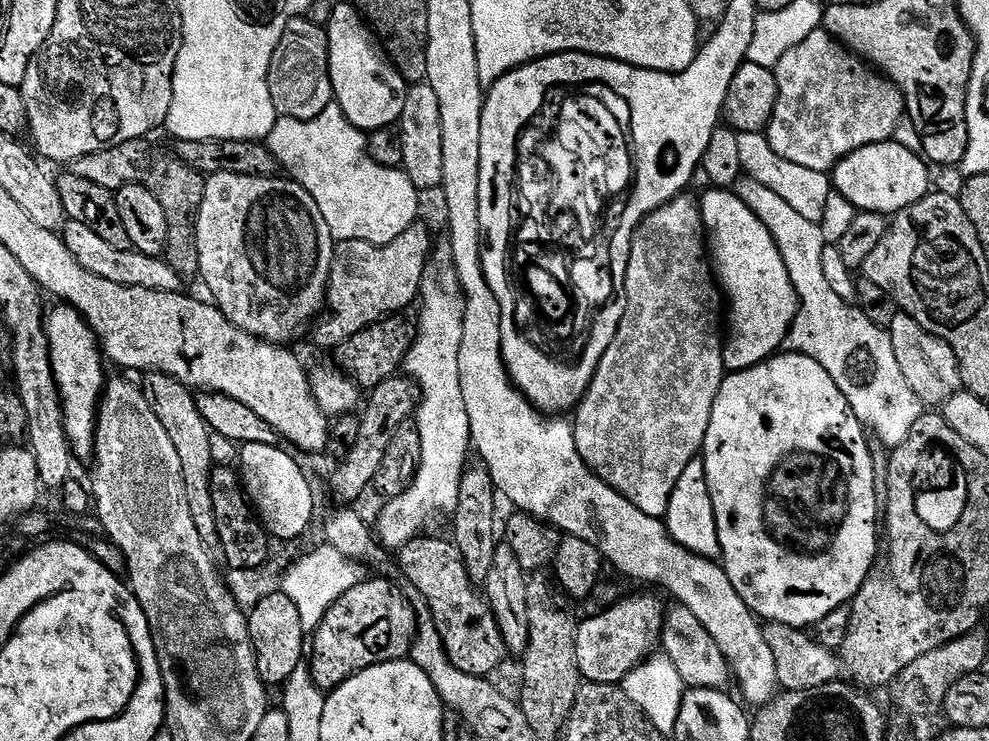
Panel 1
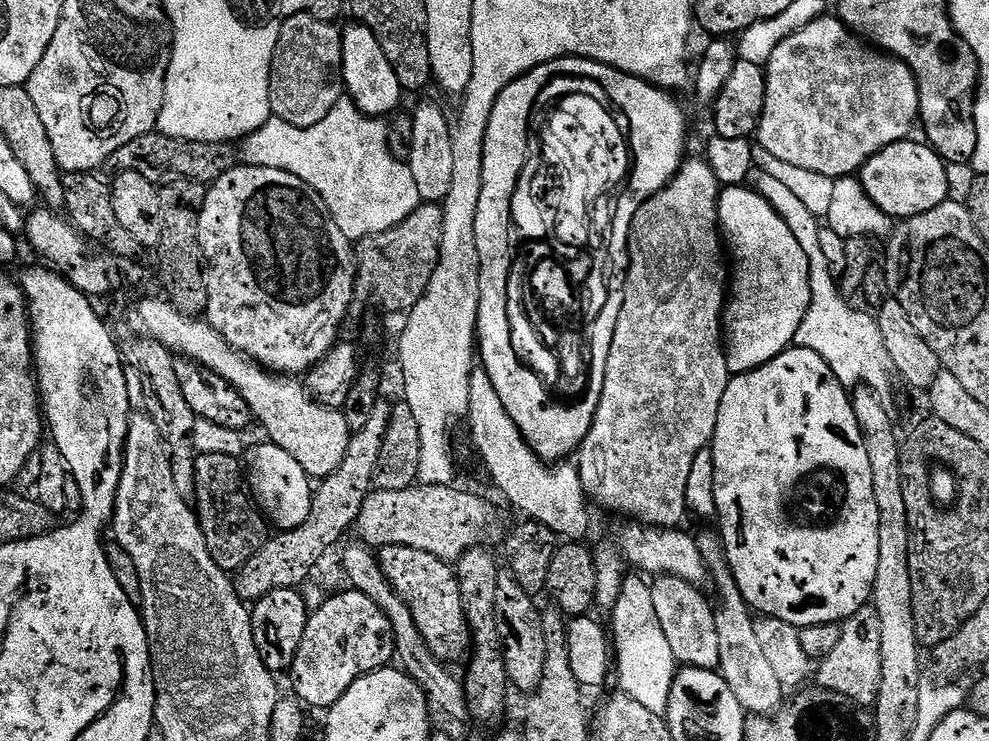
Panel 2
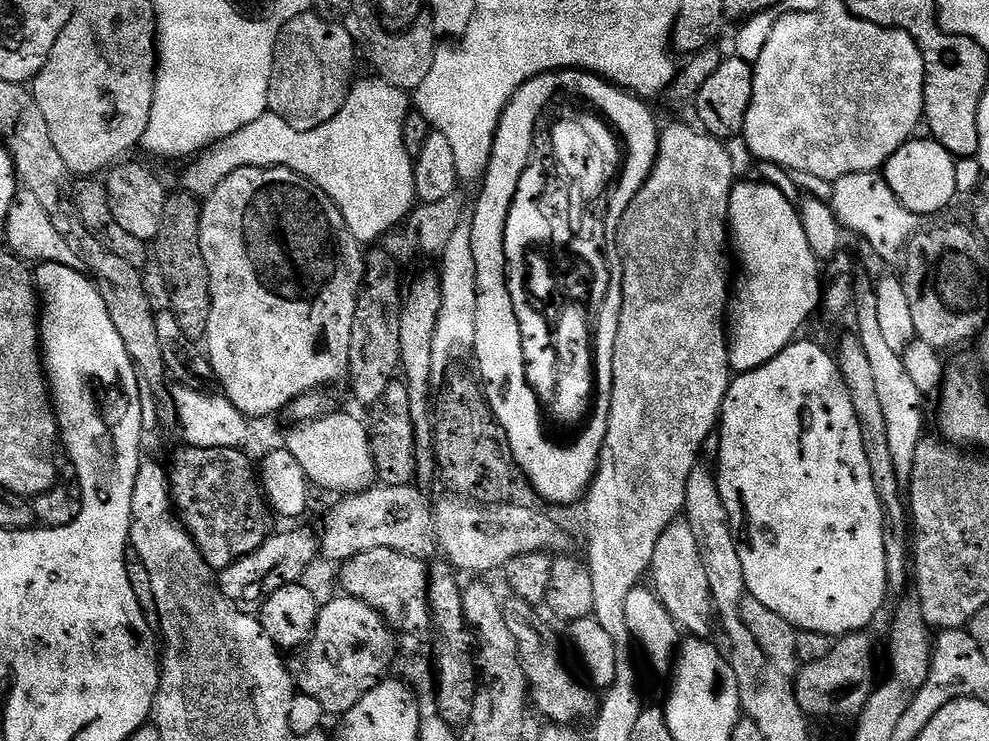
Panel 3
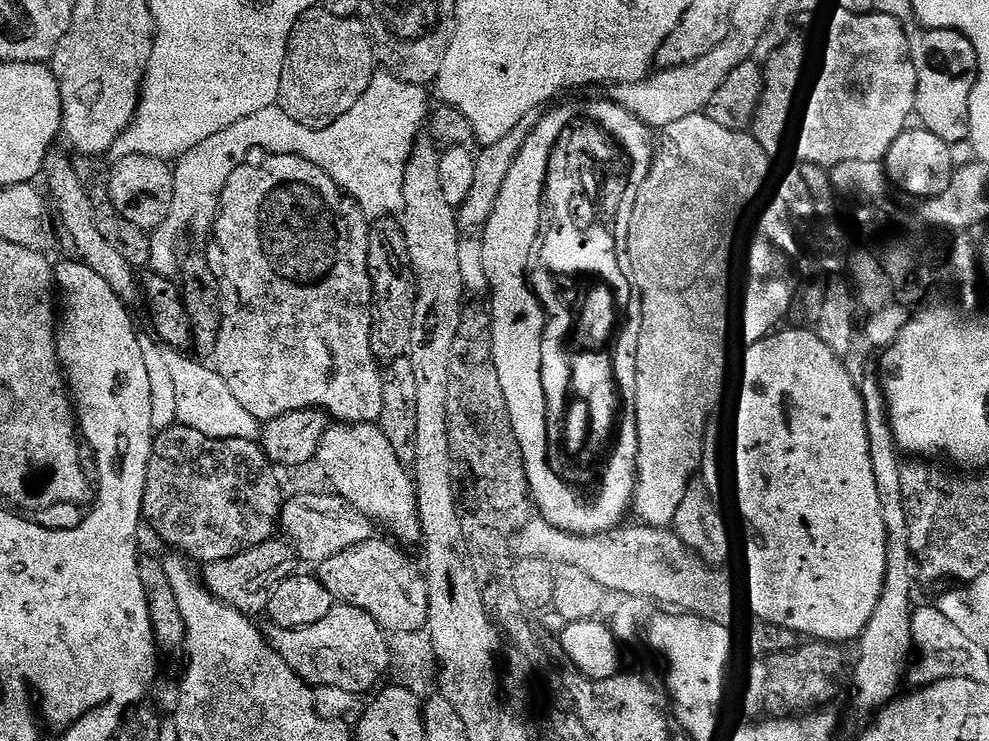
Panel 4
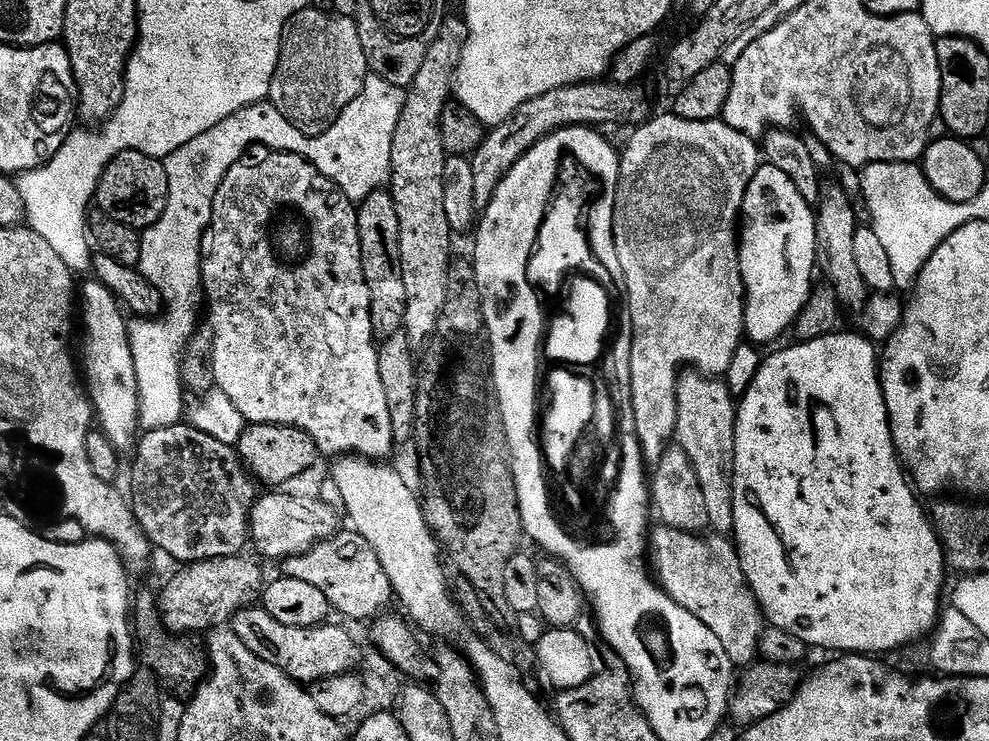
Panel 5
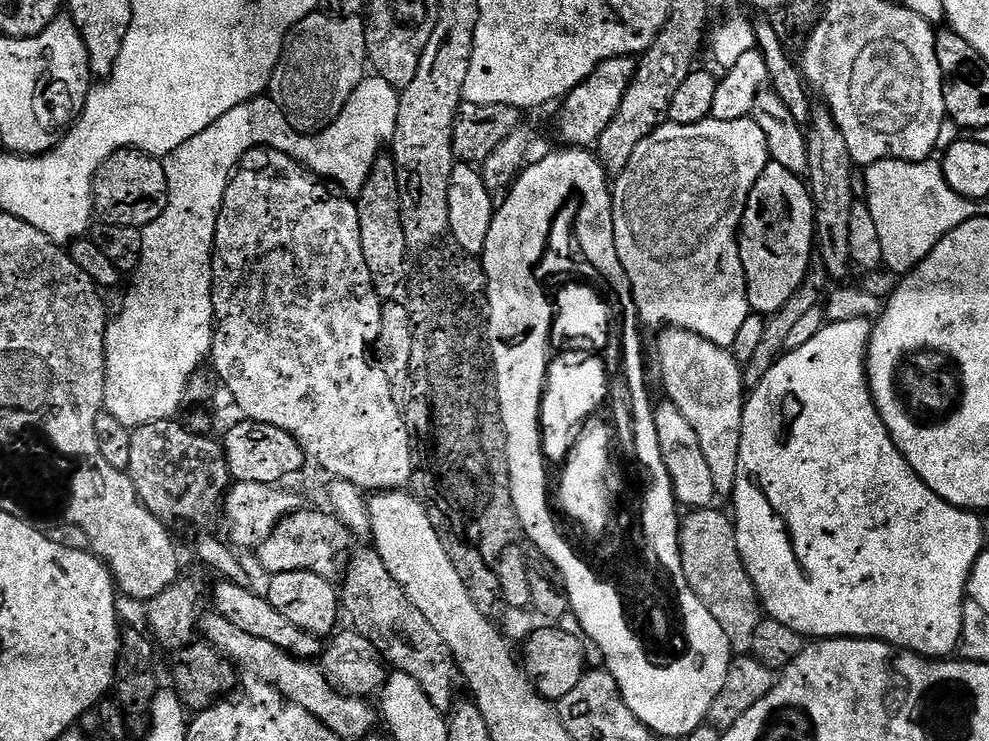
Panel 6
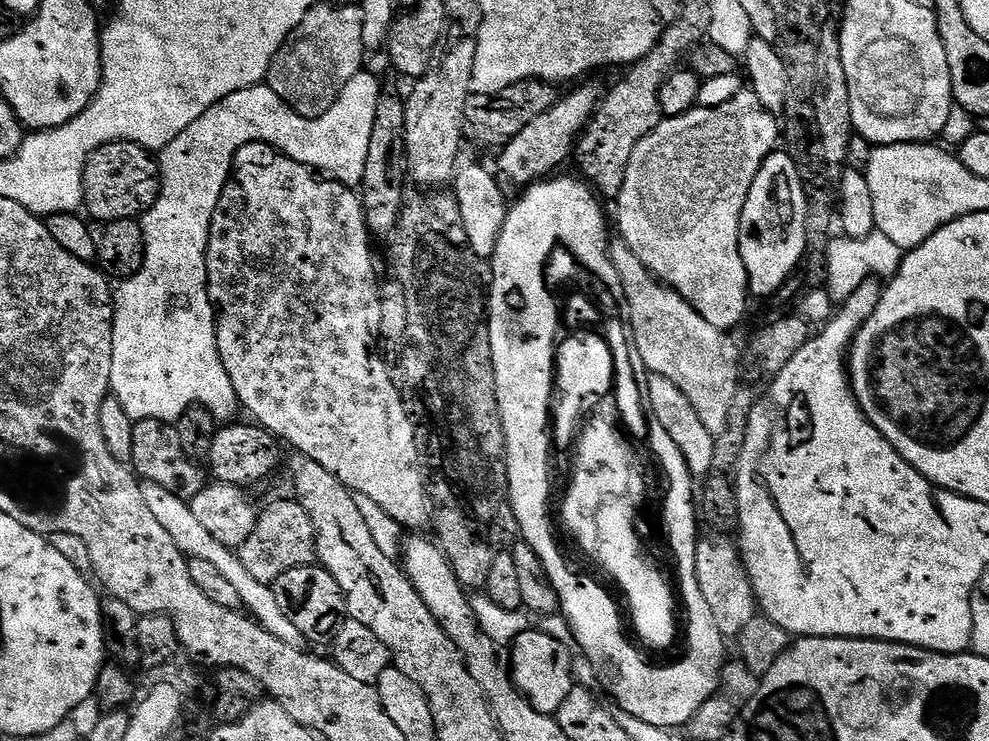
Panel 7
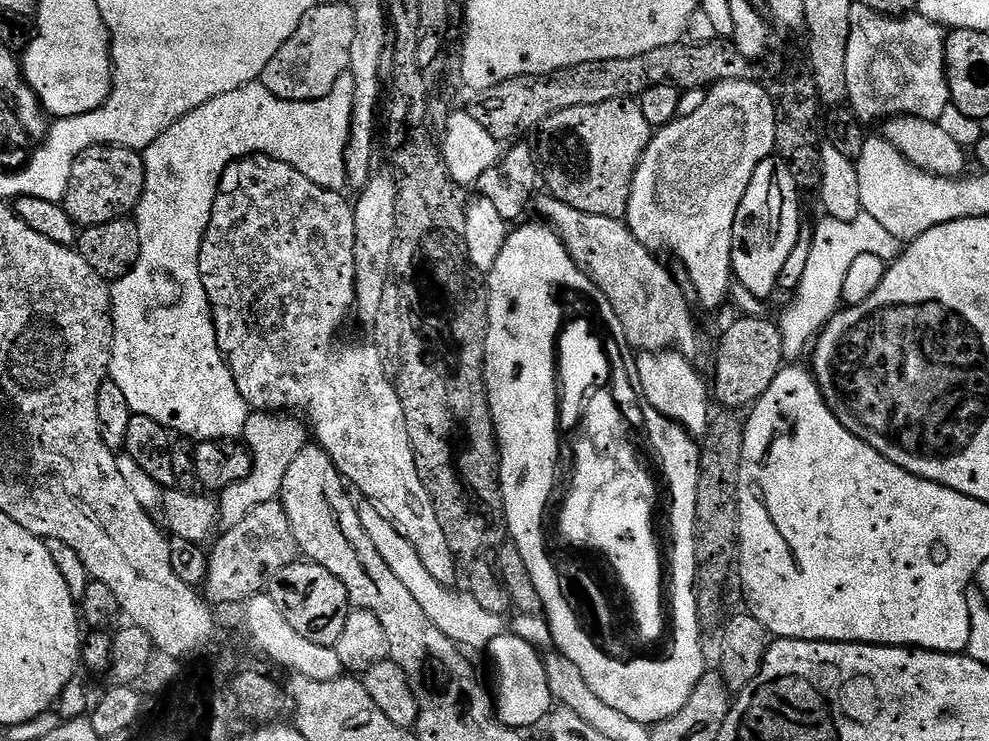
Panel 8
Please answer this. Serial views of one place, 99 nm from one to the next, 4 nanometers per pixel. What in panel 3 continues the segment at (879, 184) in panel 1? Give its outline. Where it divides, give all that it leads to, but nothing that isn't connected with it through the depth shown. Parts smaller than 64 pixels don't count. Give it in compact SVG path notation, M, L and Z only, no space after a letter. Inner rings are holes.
M913 138L894 153L882 169L882 175L898 202L906 210L921 218L940 212L956 196L957 157L948 153L938 141L925 138Z

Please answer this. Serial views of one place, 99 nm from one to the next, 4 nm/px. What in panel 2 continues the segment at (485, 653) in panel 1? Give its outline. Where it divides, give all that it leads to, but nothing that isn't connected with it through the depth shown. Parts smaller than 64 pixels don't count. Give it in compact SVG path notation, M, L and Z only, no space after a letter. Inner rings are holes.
M391 544L379 549L378 559L382 574L386 574L398 598L410 606L410 614L414 614L414 622L430 650L445 665L456 666L452 664L460 659L461 663L470 652L470 633L455 567L442 558L434 558L434 554L426 554L426 550L414 550L414 546Z

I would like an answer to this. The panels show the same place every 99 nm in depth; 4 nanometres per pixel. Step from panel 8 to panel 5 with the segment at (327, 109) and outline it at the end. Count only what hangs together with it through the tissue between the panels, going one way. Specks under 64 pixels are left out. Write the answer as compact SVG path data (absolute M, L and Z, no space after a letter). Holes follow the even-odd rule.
M370 74L358 98L354 98L354 102L342 110L331 130L323 132L321 136L302 135L270 102L251 104L230 114L230 118L218 122L218 126L206 130L206 134L198 134L198 138L186 142L186 146L178 146L174 154L163 157L166 178L170 182L170 194L162 218L143 229L140 237L142 258L138 265L140 273L160 292L162 315L159 318L133 319L128 329L130 350L134 354L134 370L138 378L141 429L165 428L181 423L186 408L186 394L181 385L180 358L185 344L193 339L196 311L199 308L201 311L202 308L202 257L206 252L206 233L212 226L212 207L218 186L222 186L228 171L245 159L244 151L251 144L269 144L272 152L295 152L297 156L303 156L327 180L334 181L348 200L361 202L389 183L392 175L394 130L398 130L398 118L402 114L405 95L405 89L386 82L381 76Z

